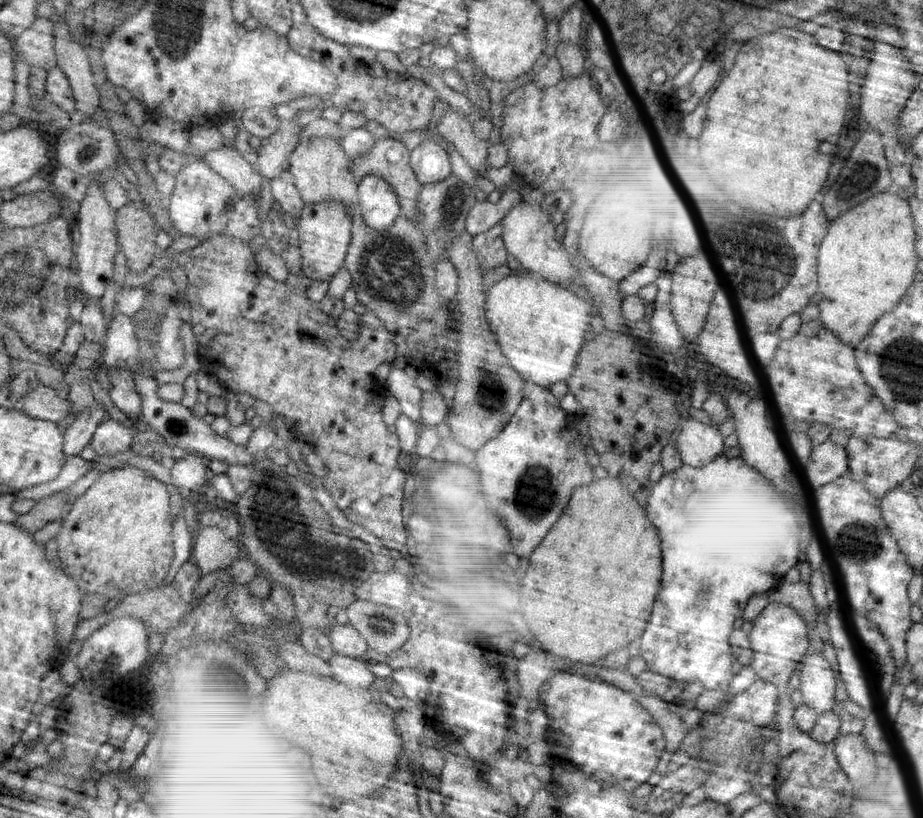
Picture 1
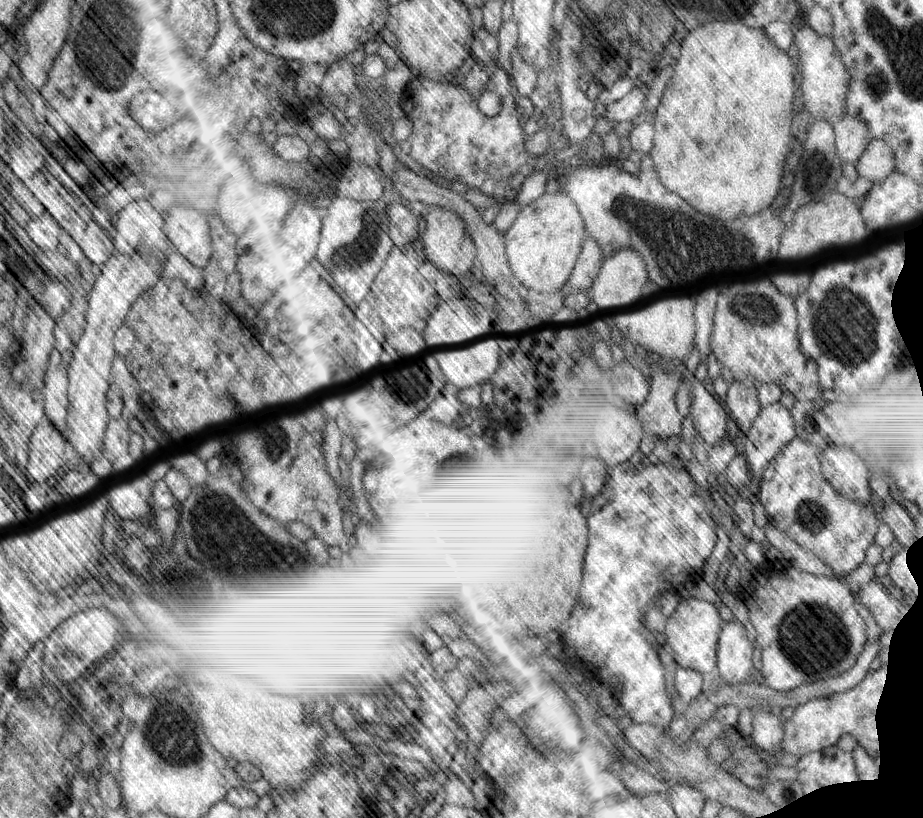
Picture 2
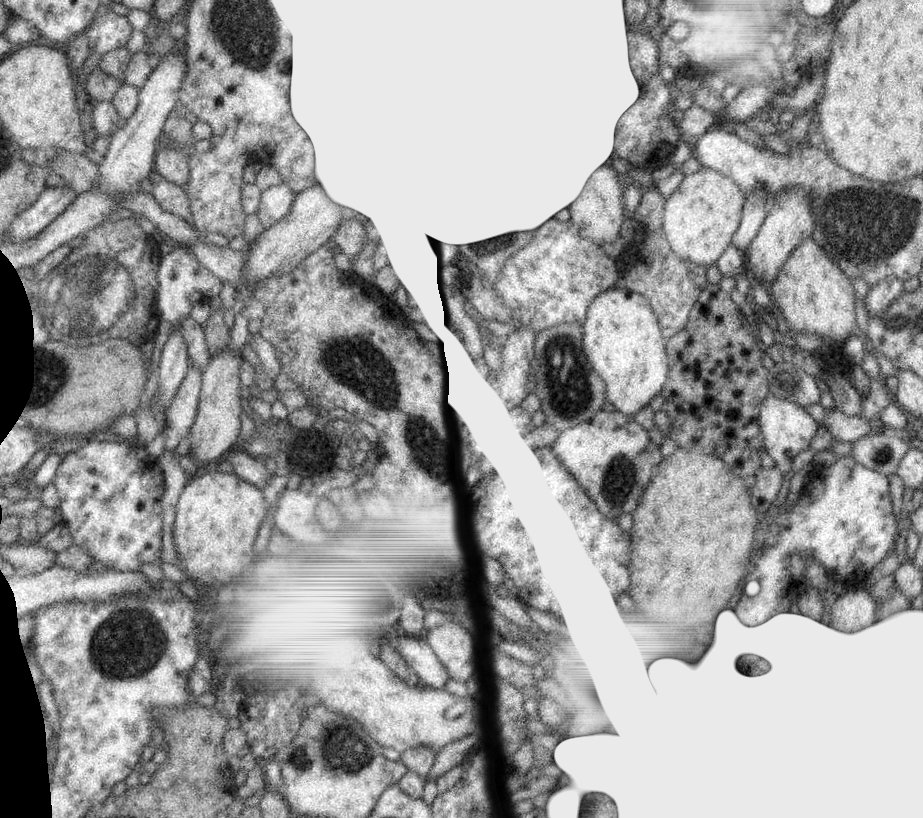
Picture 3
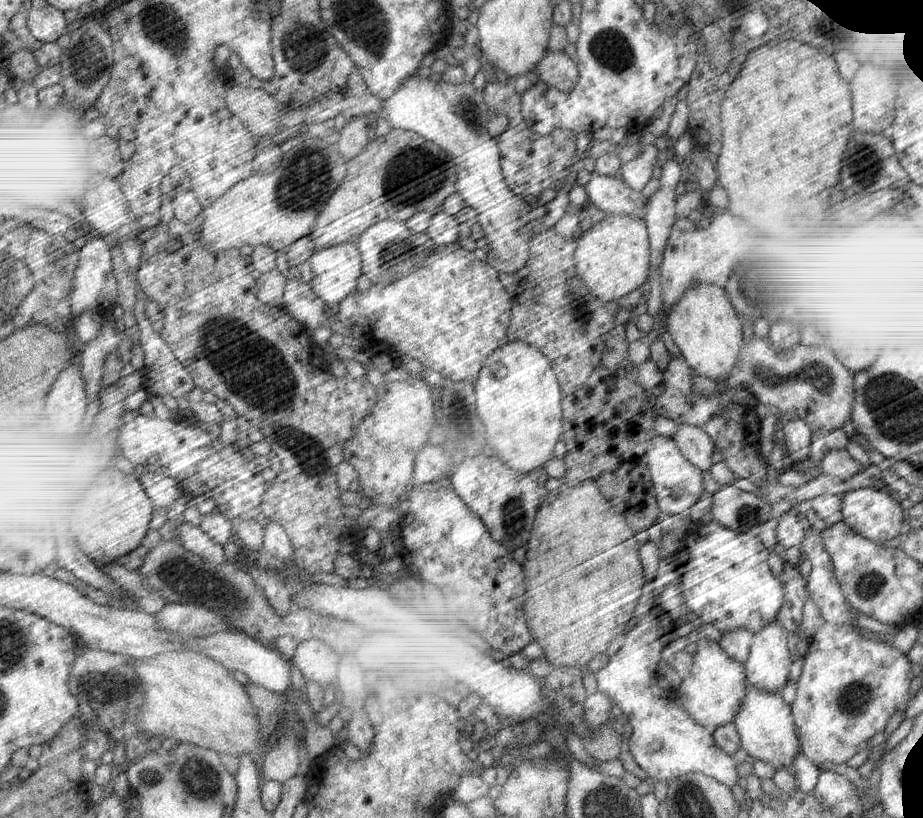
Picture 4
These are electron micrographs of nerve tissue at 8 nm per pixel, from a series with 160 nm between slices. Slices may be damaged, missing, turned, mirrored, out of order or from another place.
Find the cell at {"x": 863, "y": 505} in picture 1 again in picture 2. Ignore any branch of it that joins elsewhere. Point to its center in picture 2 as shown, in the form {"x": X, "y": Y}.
{"x": 796, "y": 498}

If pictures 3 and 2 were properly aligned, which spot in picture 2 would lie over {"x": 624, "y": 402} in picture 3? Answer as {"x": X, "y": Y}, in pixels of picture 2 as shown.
{"x": 457, "y": 395}

